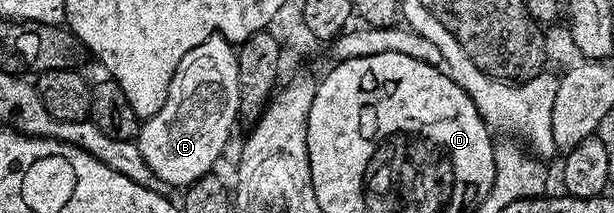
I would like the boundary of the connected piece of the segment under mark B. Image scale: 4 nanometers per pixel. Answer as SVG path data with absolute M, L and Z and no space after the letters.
M211 35L190 49L170 81L166 105L140 124L138 146L146 165L169 188L187 189L209 174L228 147L232 126L240 115L237 48L220 35Z

